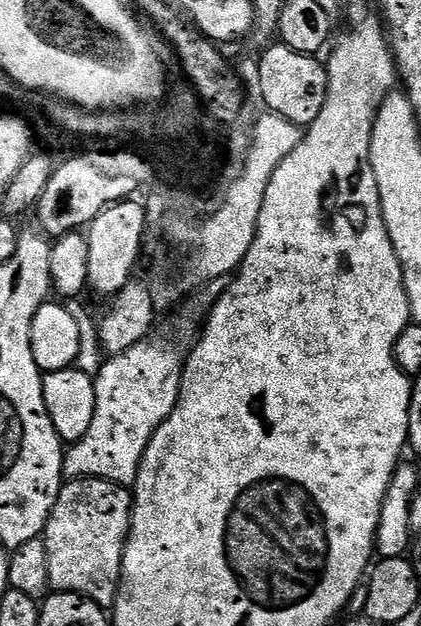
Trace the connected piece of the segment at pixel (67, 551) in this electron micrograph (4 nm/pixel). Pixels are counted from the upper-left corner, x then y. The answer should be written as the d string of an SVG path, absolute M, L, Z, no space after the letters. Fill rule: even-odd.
M72 479L63 482L44 532L51 588L54 591L71 591L77 595L85 595L104 609L113 608L118 596L118 583L122 580L122 558L126 539L130 535L131 514L132 495L125 487L109 483L106 479Z

